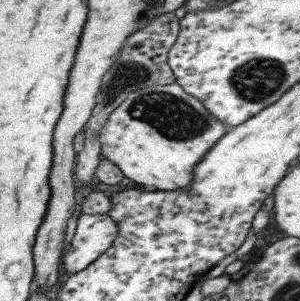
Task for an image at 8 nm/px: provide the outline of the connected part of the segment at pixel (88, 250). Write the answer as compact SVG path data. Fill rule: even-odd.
M109 213L80 215L69 250L63 254L65 272L84 271L113 246L117 236L119 223Z

